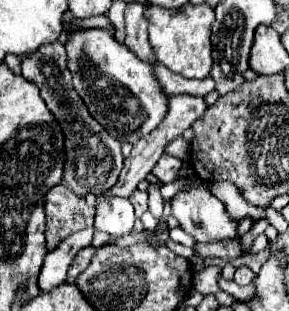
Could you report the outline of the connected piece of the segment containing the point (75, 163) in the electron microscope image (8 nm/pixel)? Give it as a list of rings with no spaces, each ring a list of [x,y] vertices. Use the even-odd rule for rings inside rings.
[[[60,41],[50,43],[50,47],[42,47],[38,55],[30,55],[30,59],[22,59],[22,77],[34,81],[40,87],[40,95],[62,125],[66,137],[66,163],[64,163],[64,183],[76,193],[100,195],[114,187],[118,175],[122,171],[124,157],[120,153],[120,143],[106,133],[106,129],[94,121],[84,107],[82,99],[76,95],[70,79],[70,71],[66,69],[66,49]]]

